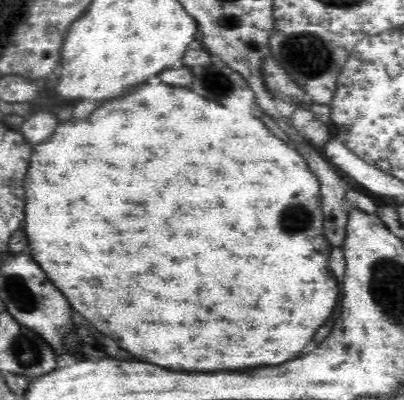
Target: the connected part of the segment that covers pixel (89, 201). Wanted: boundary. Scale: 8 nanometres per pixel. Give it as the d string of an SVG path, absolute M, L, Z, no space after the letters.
M157 77L149 80L151 84L137 84L135 92L129 92L121 98L123 110L109 110L107 102L85 120L59 124L55 134L47 142L35 146L25 178L25 232L29 238L31 256L49 276L49 280L69 298L71 308L85 316L95 330L107 334L113 340L125 340L129 336L135 336L137 342L117 344L133 356L143 356L137 360L151 362L169 370L213 372L273 366L299 356L299 352L303 352L303 346L311 342L317 330L329 320L341 292L340 284L333 274L331 278L323 278L327 276L325 268L329 268L329 255L333 247L323 232L319 179L307 168L305 158L295 148L279 140L259 118L235 116L235 112L195 94L193 90L167 86L159 82Z

